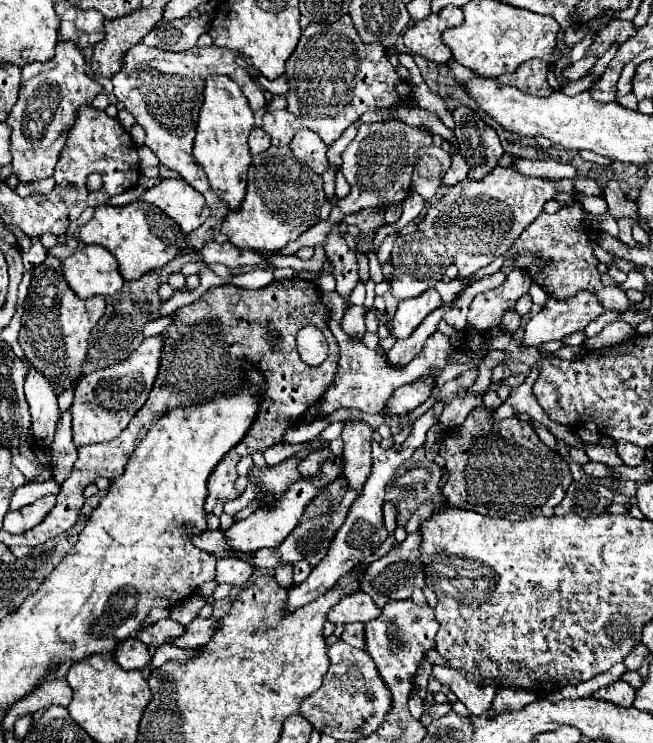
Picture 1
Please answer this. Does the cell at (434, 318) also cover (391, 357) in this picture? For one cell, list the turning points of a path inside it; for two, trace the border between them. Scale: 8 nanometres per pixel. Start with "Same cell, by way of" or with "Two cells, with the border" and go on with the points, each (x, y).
Same cell, by way of (400, 350)

